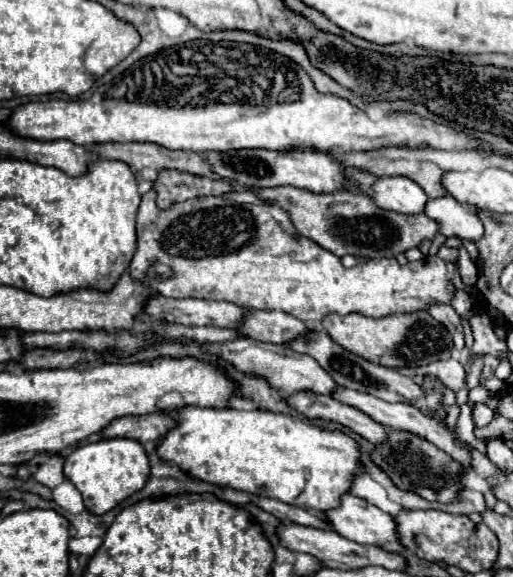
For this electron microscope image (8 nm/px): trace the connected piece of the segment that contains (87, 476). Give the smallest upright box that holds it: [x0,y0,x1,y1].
[63,438,151,514]

